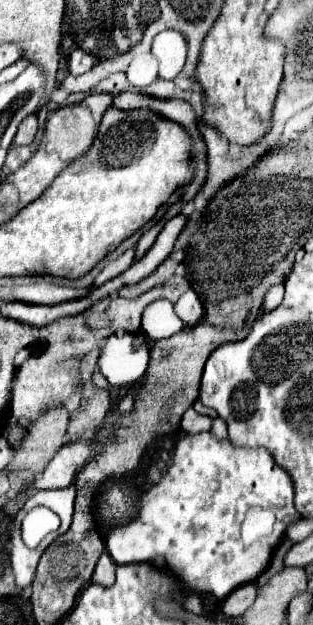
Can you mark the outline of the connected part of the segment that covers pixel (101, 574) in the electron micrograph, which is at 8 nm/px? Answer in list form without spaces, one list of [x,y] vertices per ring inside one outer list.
[[[104,550],[102,556],[100,556],[100,560],[98,560],[98,564],[96,564],[92,582],[102,584],[102,586],[112,586],[112,584],[114,584],[114,572],[116,572],[116,564],[114,564],[114,560],[108,556],[108,552]]]

